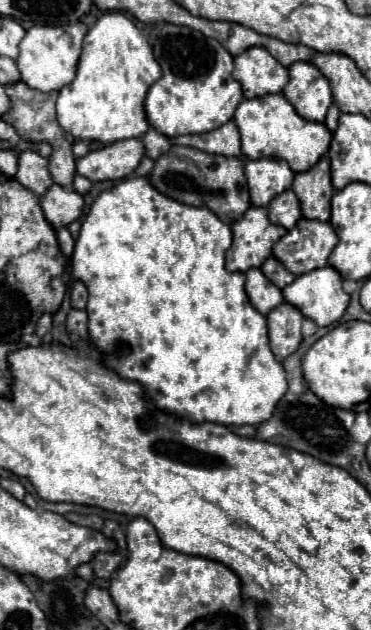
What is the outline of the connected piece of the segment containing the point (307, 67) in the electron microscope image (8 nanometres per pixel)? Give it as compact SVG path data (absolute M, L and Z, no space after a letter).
M296 62L290 66L290 82L282 94L302 118L314 122L324 122L332 104L332 90L326 76L310 62Z

